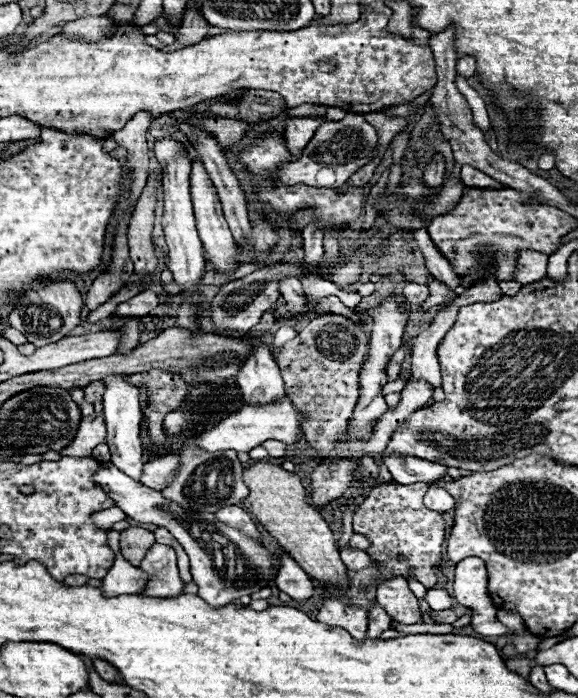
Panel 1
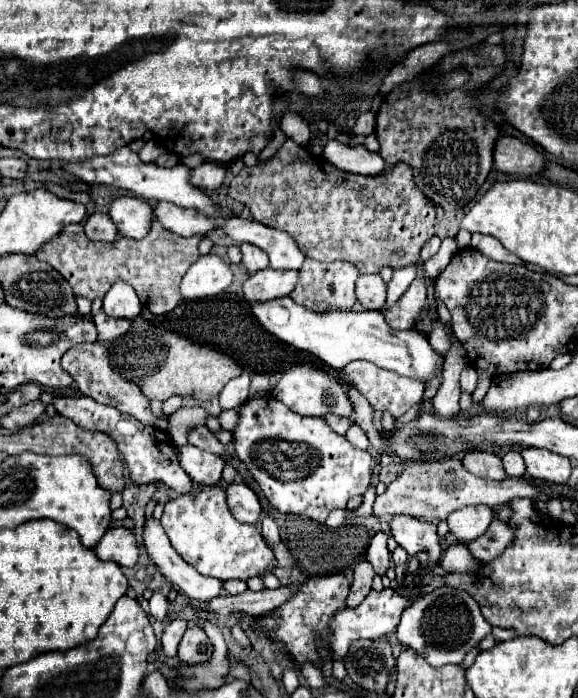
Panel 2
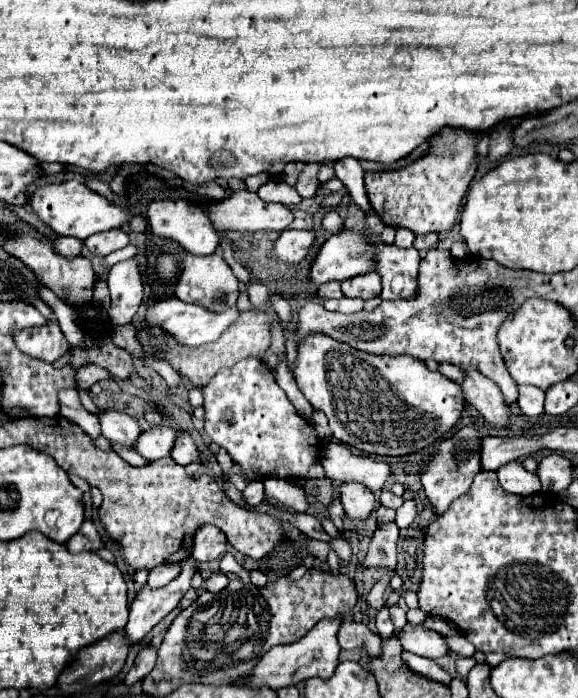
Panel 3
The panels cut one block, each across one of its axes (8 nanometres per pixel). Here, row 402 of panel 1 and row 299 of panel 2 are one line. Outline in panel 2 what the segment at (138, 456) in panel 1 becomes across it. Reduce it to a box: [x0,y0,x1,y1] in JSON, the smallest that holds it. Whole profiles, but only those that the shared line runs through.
[104,282,142,318]

